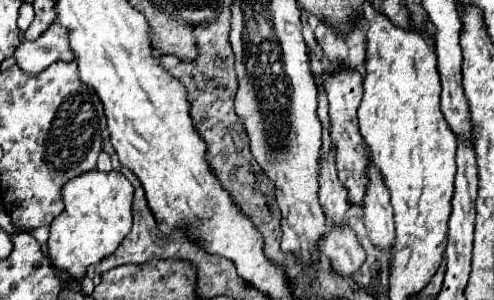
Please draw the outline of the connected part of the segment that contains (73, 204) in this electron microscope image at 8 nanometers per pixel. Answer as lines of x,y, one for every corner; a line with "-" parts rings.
94,169
68,181
62,189
62,199
66,207
50,225
50,259
56,269
66,269
72,279
80,281
88,265
114,253
120,241
130,233
134,189
122,173

